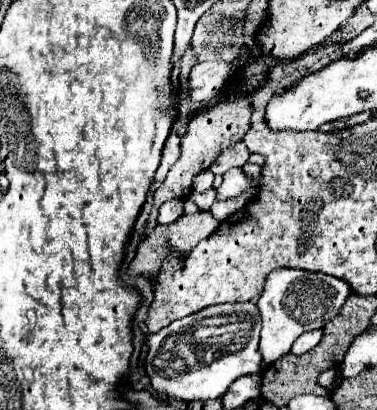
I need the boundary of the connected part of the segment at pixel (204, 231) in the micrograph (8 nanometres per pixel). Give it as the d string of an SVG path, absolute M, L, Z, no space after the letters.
M196 212L196 214L184 214L182 218L178 218L176 222L168 224L168 226L154 226L154 232L150 232L138 246L138 252L136 252L136 258L132 260L130 264L130 276L146 276L146 278L156 278L158 276L158 270L160 270L160 264L166 256L166 250L168 246L172 246L172 250L178 250L182 256L186 252L190 252L200 240L208 238L216 228L218 228L220 220L212 216L212 212Z

